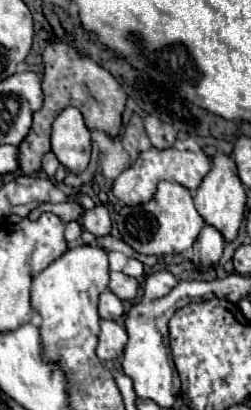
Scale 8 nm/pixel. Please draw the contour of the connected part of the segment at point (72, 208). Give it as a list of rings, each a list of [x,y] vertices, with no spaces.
[[[42,202],[36,210],[30,212],[30,220],[38,220],[40,214],[44,212],[52,212],[56,214],[62,222],[72,222],[72,220],[80,220],[84,208],[78,202],[62,202],[62,204],[52,204],[52,202]]]

